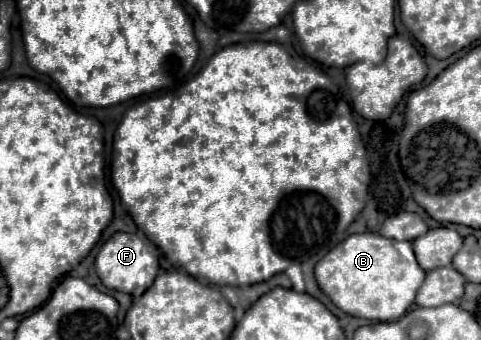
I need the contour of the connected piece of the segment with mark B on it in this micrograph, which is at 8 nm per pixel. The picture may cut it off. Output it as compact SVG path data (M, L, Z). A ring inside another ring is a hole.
M372 232L348 236L316 264L314 274L322 292L340 310L350 316L378 322L390 322L404 316L426 278L426 272L414 258L412 242L398 242Z

